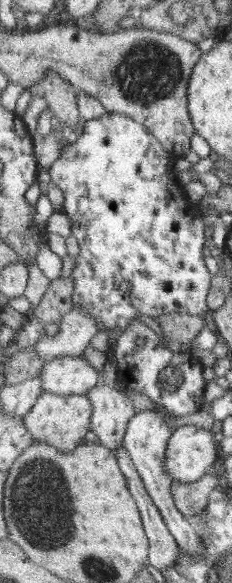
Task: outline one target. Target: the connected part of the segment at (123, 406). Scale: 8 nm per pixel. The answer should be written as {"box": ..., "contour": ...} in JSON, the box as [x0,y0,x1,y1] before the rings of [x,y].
{"box":[87,382,136,452],"contour":[[[101,382],[87,396],[94,405],[91,431],[101,445],[115,452],[124,446],[129,423],[136,415],[135,402],[117,386],[103,385]]]}

